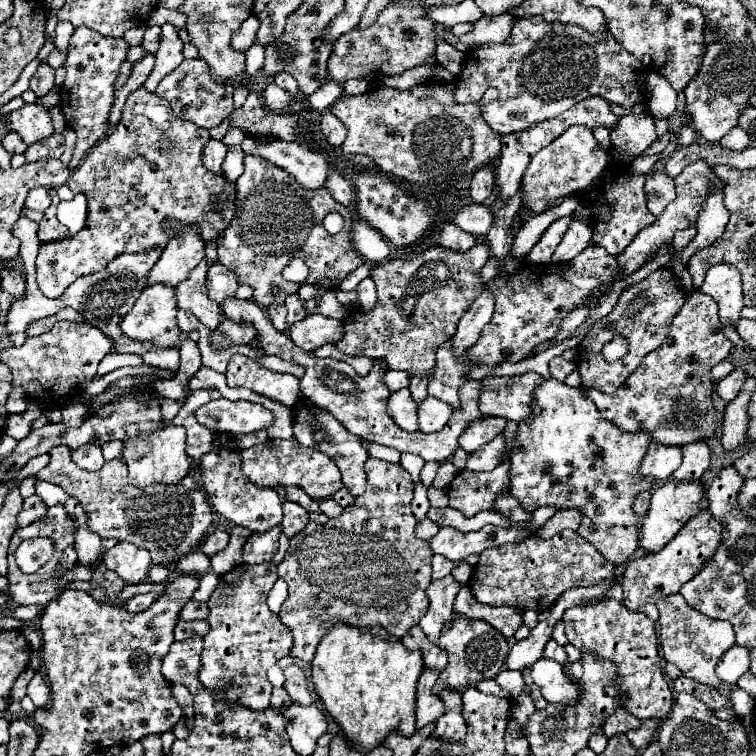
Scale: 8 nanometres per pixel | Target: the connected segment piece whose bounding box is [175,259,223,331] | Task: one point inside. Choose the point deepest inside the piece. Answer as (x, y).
(191, 295)

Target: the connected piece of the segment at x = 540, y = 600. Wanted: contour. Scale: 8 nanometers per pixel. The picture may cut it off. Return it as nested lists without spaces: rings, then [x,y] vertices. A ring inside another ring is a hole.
[[[567,529],[553,535],[551,539],[541,539],[537,535],[531,535],[523,539],[523,543],[507,543],[507,545],[499,545],[483,551],[479,555],[479,563],[473,567],[473,577],[469,581],[469,587],[475,599],[485,605],[511,605],[521,611],[525,609],[547,611],[565,589],[595,585],[603,579],[609,579],[613,569],[615,565],[609,563],[587,539],[583,539],[577,531]]]

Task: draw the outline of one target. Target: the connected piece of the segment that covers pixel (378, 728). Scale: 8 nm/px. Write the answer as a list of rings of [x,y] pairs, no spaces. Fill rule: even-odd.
[[[337,623],[335,627],[331,627],[331,631],[327,631],[311,661],[311,679],[317,695],[321,697],[349,743],[359,751],[371,751],[375,745],[383,743],[387,733],[391,733],[393,729],[399,729],[403,735],[411,735],[415,731],[415,691],[421,671],[423,655],[419,655],[419,651],[407,651],[407,647],[403,647],[399,639],[385,641],[377,635],[371,635],[367,629],[351,627],[345,623]]]

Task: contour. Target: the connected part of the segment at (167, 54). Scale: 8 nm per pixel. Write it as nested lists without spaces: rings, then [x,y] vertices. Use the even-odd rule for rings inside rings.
[[[165,23],[161,27],[161,39],[159,39],[159,49],[155,53],[157,61],[155,61],[155,67],[151,71],[151,75],[147,77],[147,81],[143,83],[143,87],[147,91],[155,91],[155,87],[159,85],[159,81],[169,75],[181,61],[183,61],[183,41],[179,39],[177,35],[177,29],[169,23]]]

